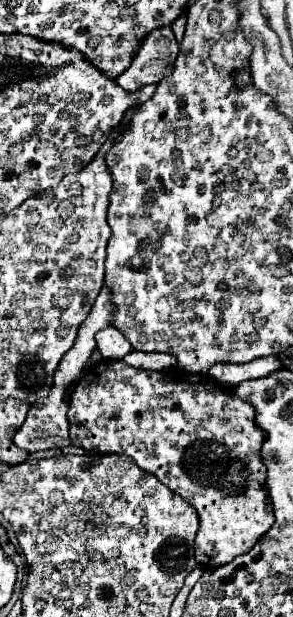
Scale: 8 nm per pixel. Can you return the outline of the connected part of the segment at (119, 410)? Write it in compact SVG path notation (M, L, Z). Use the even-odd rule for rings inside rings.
M123 361L95 363L73 385L67 419L73 445L87 451L95 449L131 457L137 467L155 475L197 509L199 531L195 537L195 559L199 565L221 567L237 555L247 553L271 529L275 517L265 491L265 465L259 457L263 431L255 425L255 411L249 403L237 399L227 385L217 383L209 375L189 375L181 369L147 371L129 367Z

